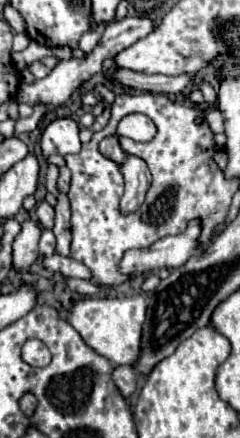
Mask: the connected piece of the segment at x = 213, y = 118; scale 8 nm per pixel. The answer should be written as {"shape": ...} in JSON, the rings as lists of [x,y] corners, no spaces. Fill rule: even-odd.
{"shape":[[[210,110],[208,114],[206,114],[206,122],[208,122],[208,126],[210,126],[210,130],[214,132],[214,134],[220,134],[220,132],[224,132],[224,118],[222,118],[222,114],[220,114],[220,110]]]}

